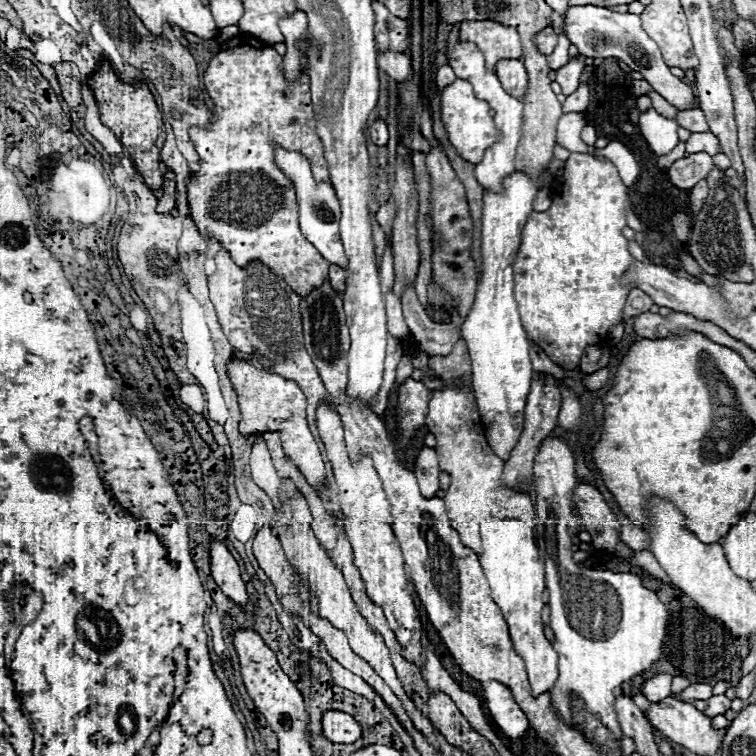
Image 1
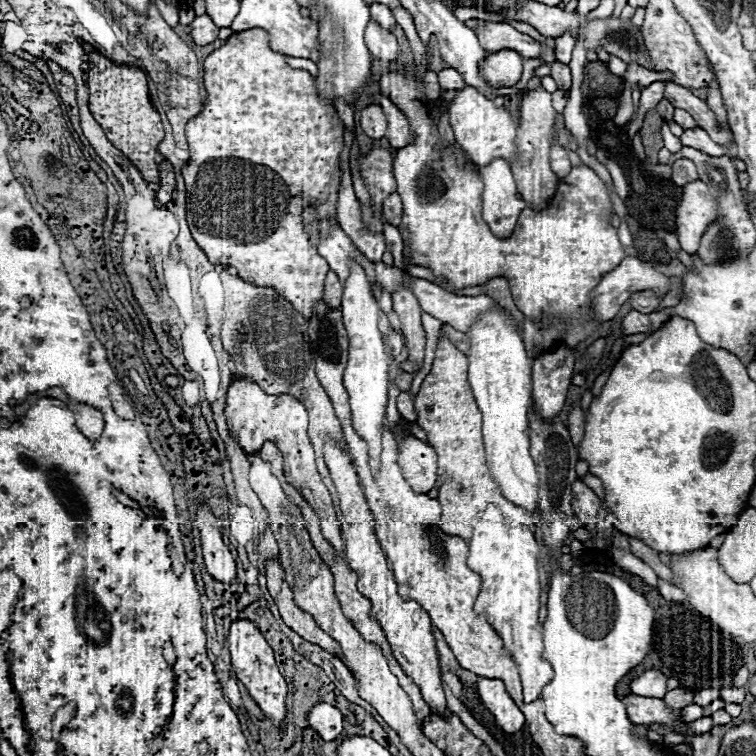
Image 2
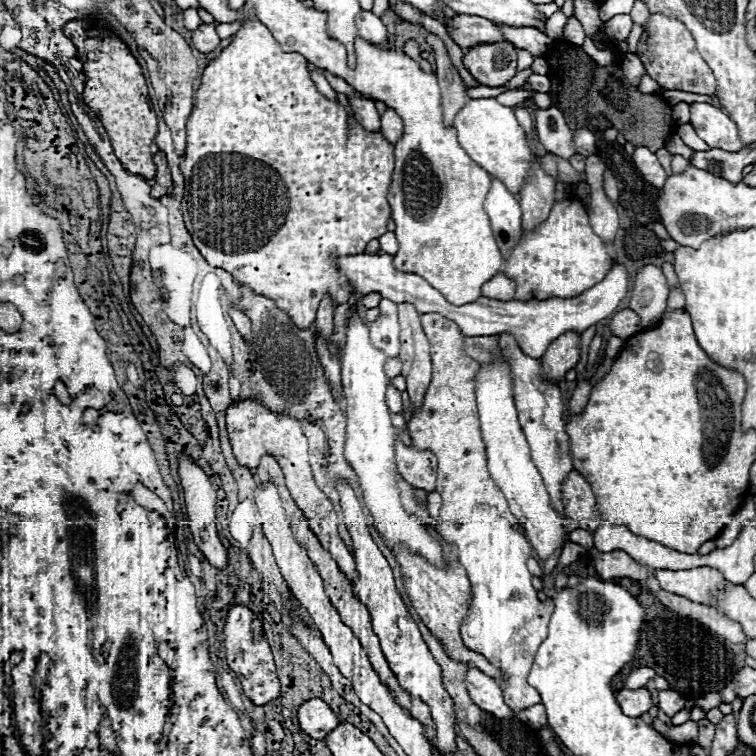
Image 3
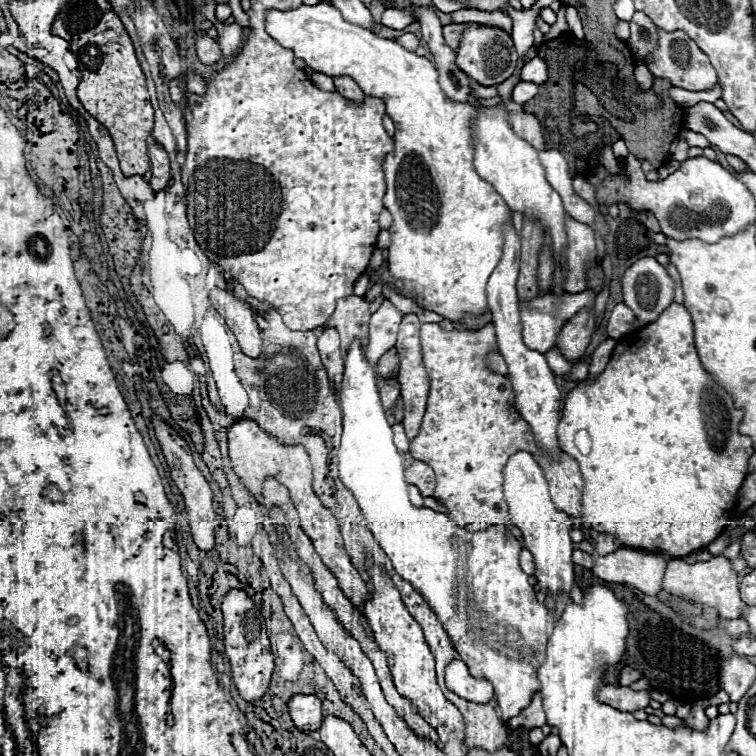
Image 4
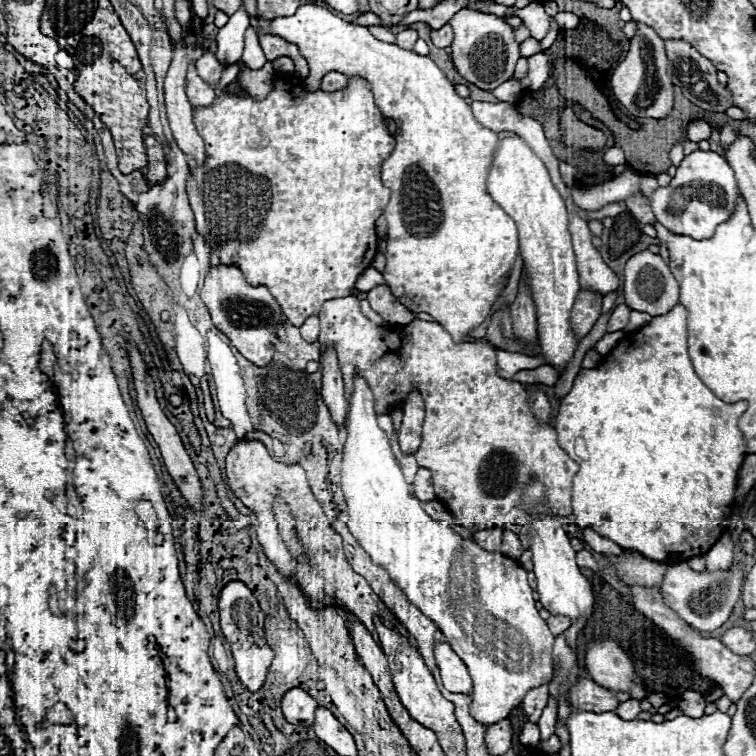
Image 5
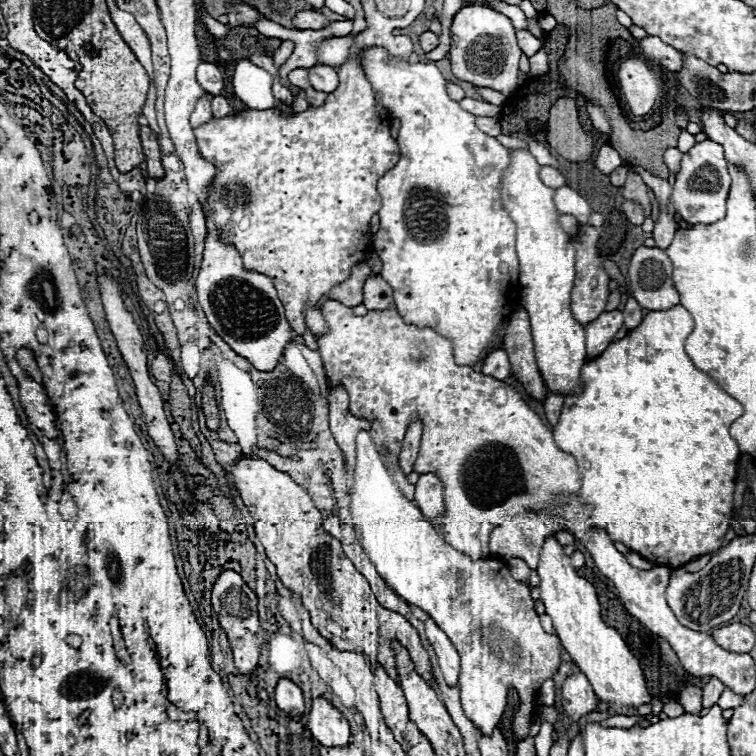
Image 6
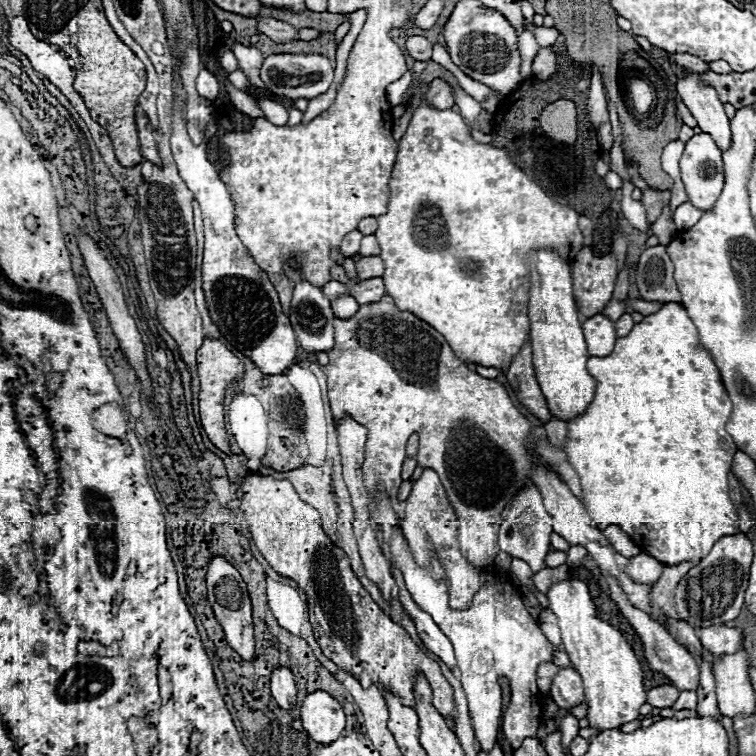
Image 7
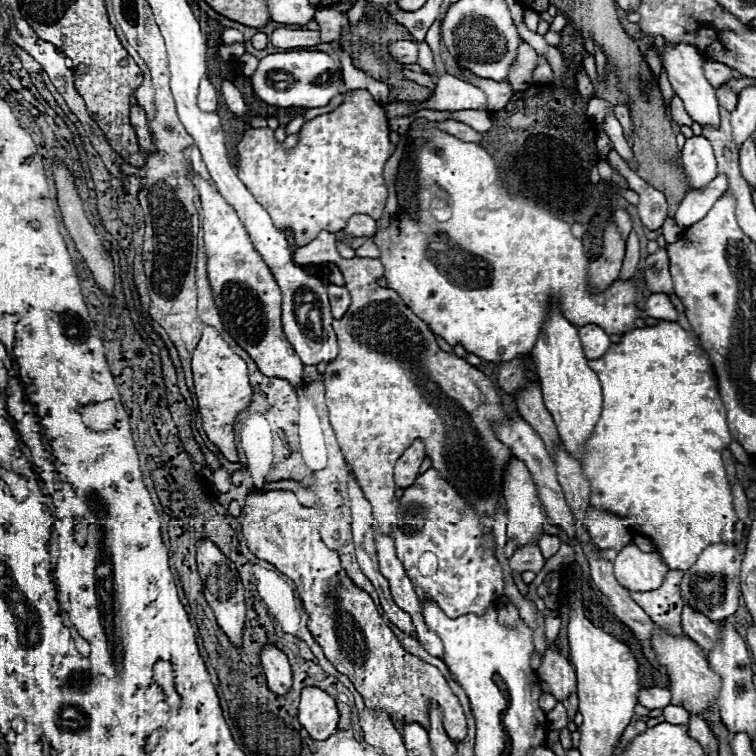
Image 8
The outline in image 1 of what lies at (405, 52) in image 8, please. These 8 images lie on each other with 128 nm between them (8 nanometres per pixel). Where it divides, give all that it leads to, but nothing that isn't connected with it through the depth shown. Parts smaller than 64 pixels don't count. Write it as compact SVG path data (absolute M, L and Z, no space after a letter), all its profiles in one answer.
M548 26L548 28L544 28L542 32L538 32L532 40L534 40L534 46L538 48L538 52L544 54L544 56L548 56L548 54L552 54L554 48L556 48L558 34Z

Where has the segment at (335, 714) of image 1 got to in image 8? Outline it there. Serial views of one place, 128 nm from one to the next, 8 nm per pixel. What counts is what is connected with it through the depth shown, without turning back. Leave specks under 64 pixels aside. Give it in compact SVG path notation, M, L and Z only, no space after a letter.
M266 644L260 654L260 664L264 668L264 674L268 678L268 688L276 694L286 694L292 686L292 672L288 658L282 650L278 650L274 644Z

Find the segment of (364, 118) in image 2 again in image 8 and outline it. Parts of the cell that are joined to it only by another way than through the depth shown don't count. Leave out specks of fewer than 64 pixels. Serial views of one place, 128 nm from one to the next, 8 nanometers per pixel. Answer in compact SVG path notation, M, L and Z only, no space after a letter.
M292 50L270 54L260 60L256 72L252 74L252 88L260 100L270 106L280 108L322 108L336 98L340 86L340 64L318 50Z

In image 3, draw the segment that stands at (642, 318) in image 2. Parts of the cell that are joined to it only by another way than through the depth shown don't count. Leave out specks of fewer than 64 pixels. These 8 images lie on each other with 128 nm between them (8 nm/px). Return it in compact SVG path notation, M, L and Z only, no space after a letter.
M624 308L624 310L618 310L614 312L612 320L610 320L610 330L614 336L622 338L622 340L628 340L630 336L638 334L642 330L640 326L640 318L634 310L630 308Z

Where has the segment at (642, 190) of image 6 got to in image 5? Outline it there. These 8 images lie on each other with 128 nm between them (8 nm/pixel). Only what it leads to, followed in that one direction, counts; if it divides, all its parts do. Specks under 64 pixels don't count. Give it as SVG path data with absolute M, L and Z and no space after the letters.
M632 194L630 198L624 200L624 204L628 206L630 214L632 214L638 222L642 222L642 224L654 224L654 222L656 222L656 218L654 218L654 214L652 214L652 208L650 208L650 202L648 202L644 196Z

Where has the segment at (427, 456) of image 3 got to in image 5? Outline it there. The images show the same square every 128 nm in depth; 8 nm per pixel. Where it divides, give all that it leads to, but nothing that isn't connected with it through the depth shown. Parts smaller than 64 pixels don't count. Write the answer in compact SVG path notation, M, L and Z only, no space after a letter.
M418 468L418 472L416 472L414 494L422 502L436 500L436 494L434 494L434 488L432 488L432 476L430 476L430 472L426 468Z

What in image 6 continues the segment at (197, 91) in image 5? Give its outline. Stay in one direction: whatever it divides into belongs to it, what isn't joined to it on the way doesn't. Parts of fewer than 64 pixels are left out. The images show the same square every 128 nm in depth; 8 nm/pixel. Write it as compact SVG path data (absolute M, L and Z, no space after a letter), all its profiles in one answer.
M200 100L200 102L196 104L196 110L194 110L192 116L190 116L190 124L192 124L192 128L198 128L198 126L206 124L210 118L212 118L210 100Z

